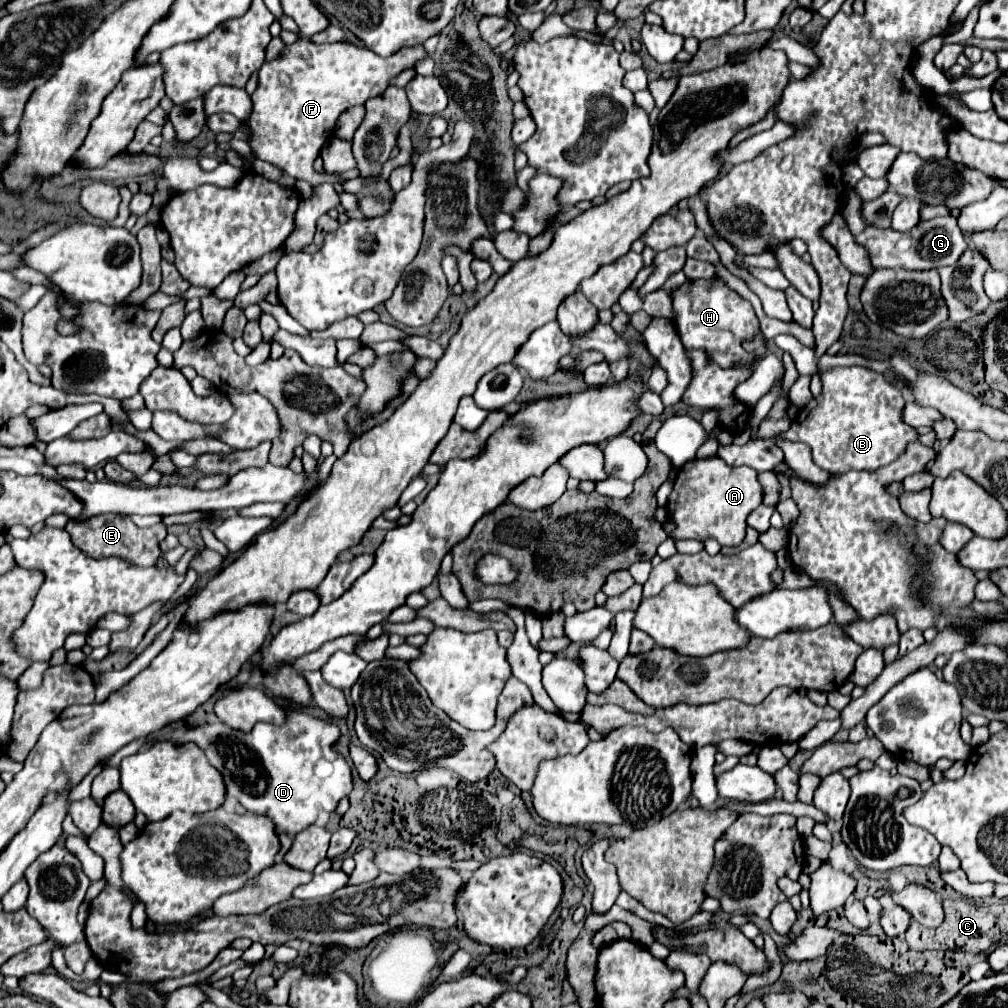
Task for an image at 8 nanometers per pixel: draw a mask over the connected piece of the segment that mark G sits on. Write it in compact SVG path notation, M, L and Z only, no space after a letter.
M853 188L843 192L843 208L841 214L847 216L847 224L851 232L855 232L855 240L859 240L871 252L873 268L893 268L893 270L931 270L955 264L959 256L967 250L967 242L957 226L953 216L933 218L927 222L919 222L909 232L895 232L893 228L871 226L863 216L863 200Z

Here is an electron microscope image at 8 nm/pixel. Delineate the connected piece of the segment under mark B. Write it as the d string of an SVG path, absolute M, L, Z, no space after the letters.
M851 366L825 370L821 380L823 392L799 410L789 430L779 434L781 440L807 444L819 468L837 474L851 470L873 472L895 462L907 450L907 444L919 440L917 430L903 420L905 398L901 388L887 382L885 376Z

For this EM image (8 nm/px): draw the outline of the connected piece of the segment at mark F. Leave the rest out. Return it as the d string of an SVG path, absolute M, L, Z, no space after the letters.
M301 38L287 46L281 58L261 66L259 84L251 96L253 112L241 122L241 128L237 130L237 136L233 134L233 138L247 142L255 158L275 164L296 180L305 180L315 186L321 183L343 184L341 180L344 179L336 174L320 174L313 170L313 160L327 138L331 138L339 114L379 96L389 88L393 78L407 68L415 68L415 64L423 58L427 58L423 44L401 48L389 58L383 58L369 48L349 42L313 44L309 38Z

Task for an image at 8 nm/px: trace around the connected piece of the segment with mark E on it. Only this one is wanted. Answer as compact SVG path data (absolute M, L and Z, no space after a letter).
M111 512L91 516L87 520L69 518L65 530L69 532L73 544L85 556L91 556L95 560L101 560L101 558L107 558L107 556L117 556L117 558L123 558L123 560L135 564L135 566L153 566L155 556L161 554L159 542L165 540L165 536L167 536L167 528L163 524L151 526L151 528L137 528L131 518L127 518L123 514L111 514Z

